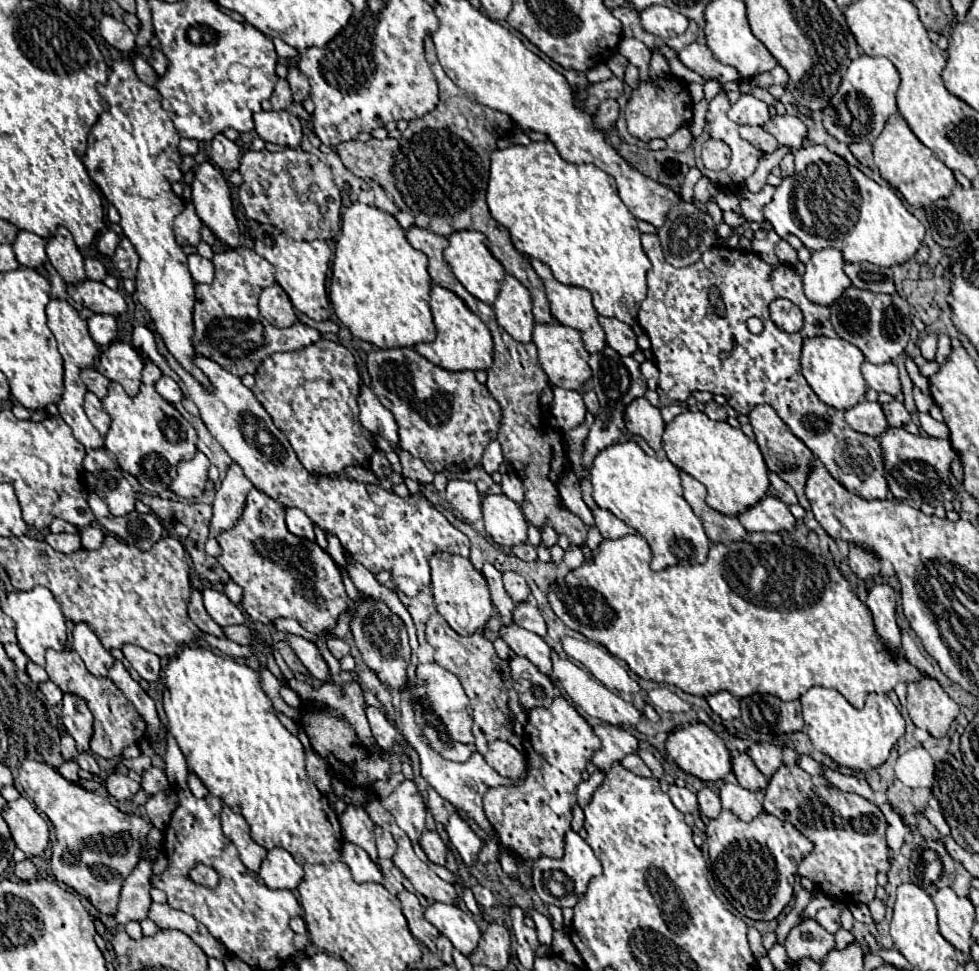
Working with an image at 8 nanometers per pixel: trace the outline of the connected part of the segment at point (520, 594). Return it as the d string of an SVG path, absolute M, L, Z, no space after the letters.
M503 572L503 584L505 584L507 594L509 594L515 602L523 602L523 600L527 600L527 596L531 594L525 578L519 576L517 572Z

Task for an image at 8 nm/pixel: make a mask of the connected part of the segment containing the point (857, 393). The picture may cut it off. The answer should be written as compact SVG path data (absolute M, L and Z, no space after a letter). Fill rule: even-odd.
M817 336L817 338L807 338L803 342L803 356L801 356L803 376L813 388L813 392L819 396L819 400L837 410L849 410L863 400L867 390L865 378L861 374L863 360L865 360L863 352L857 346L845 342L843 338Z

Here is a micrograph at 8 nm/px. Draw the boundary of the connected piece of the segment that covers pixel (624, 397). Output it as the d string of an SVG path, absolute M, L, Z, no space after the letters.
M605 346L601 352L591 354L589 358L589 366L593 370L593 388L595 394L599 398L599 404L603 408L603 414L595 416L595 424L591 426L589 438L585 440L585 450L583 450L583 460L587 466L591 466L593 458L607 446L611 446L613 442L621 440L621 428L623 424L623 410L629 402L633 402L635 398L643 396L647 390L647 382L639 370L639 362L633 360L633 356L621 356L619 352L615 352L613 348Z

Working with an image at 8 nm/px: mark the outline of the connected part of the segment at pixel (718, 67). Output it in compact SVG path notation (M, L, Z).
M695 42L689 44L687 48L683 48L677 58L693 72L697 72L699 76L703 76L705 80L721 80L721 82L739 82L741 76L737 74L737 70L733 70L731 66L725 66L721 62L717 62L705 44Z

